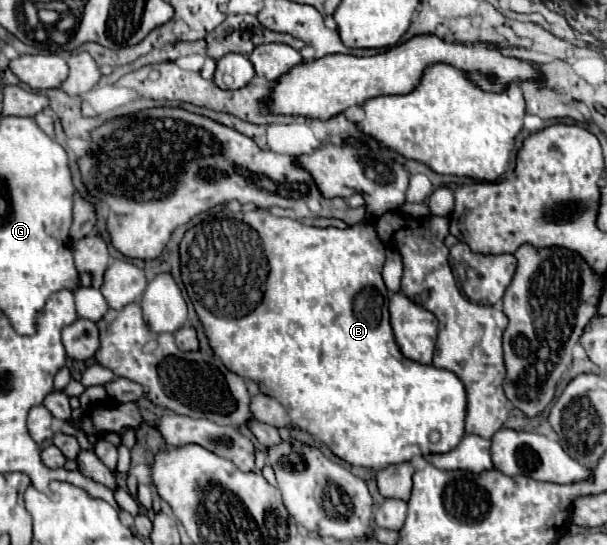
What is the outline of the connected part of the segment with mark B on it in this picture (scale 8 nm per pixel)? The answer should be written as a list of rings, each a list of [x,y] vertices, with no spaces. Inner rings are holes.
[[[222,210],[206,222],[192,226],[180,244],[180,266],[182,266],[182,280],[188,290],[188,296],[196,308],[196,314],[204,326],[204,332],[210,340],[214,354],[222,360],[222,364],[242,376],[256,380],[262,384],[262,392],[276,398],[288,412],[290,420],[308,430],[312,436],[320,438],[338,458],[346,460],[354,466],[364,466],[372,470],[382,470],[390,464],[408,462],[414,456],[428,456],[428,454],[446,454],[458,446],[464,438],[466,430],[466,388],[462,380],[450,372],[436,366],[426,366],[414,360],[404,358],[400,352],[394,332],[390,326],[390,312],[388,312],[388,288],[382,280],[382,268],[386,260],[386,246],[377,238],[370,237],[374,242],[364,242],[362,224],[340,228],[316,228],[316,226],[302,226],[298,220],[292,218],[278,218],[268,212],[230,212]]]

